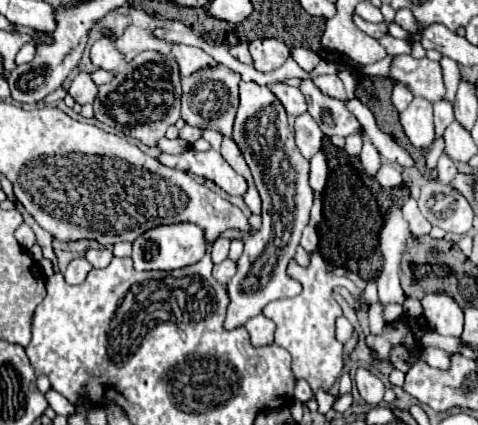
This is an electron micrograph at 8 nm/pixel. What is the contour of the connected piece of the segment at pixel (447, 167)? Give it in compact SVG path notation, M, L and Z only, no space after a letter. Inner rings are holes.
M442 154L440 156L440 160L438 160L438 178L446 184L446 182L450 182L452 178L454 178L454 162L446 156L446 154Z

